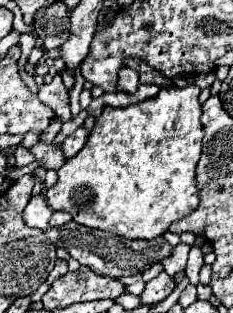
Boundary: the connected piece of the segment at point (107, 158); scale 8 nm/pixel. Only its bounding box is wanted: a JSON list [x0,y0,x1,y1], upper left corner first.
[46,85,202,239]

